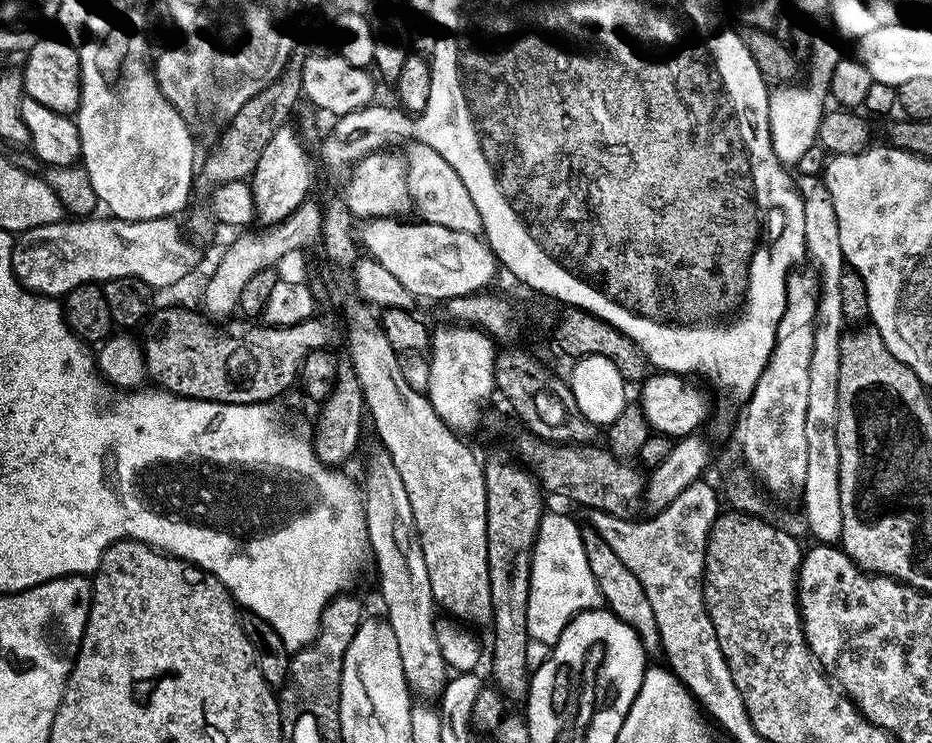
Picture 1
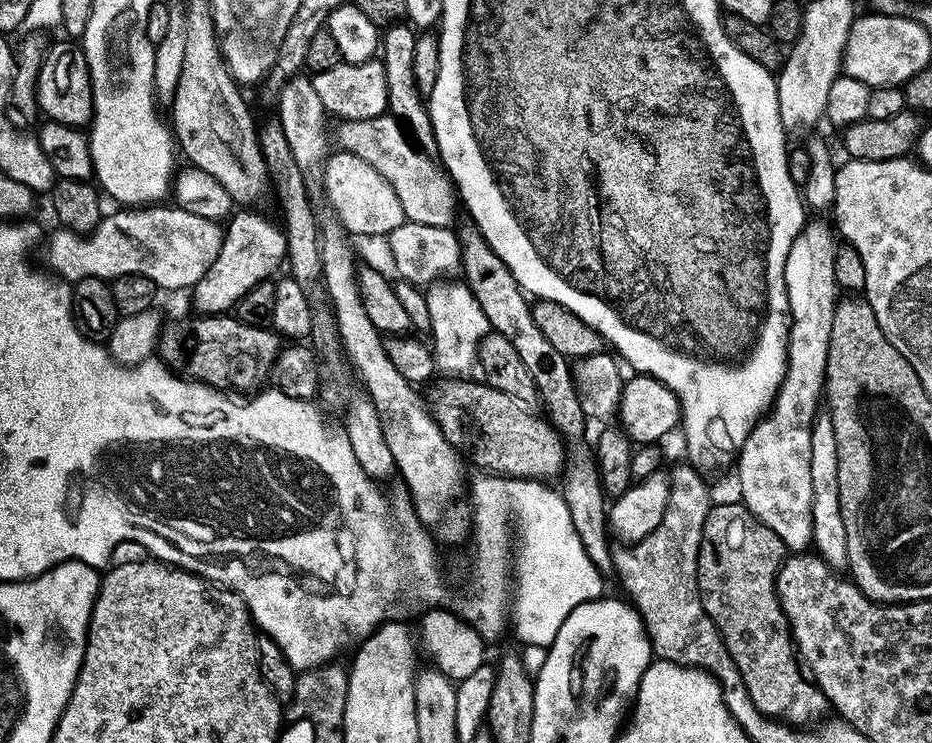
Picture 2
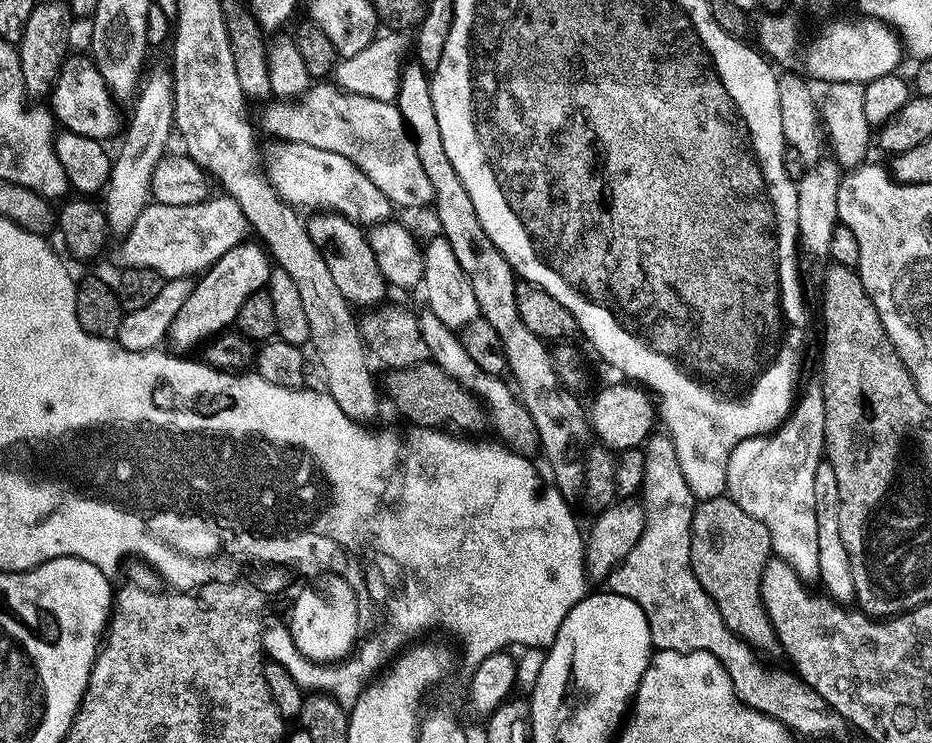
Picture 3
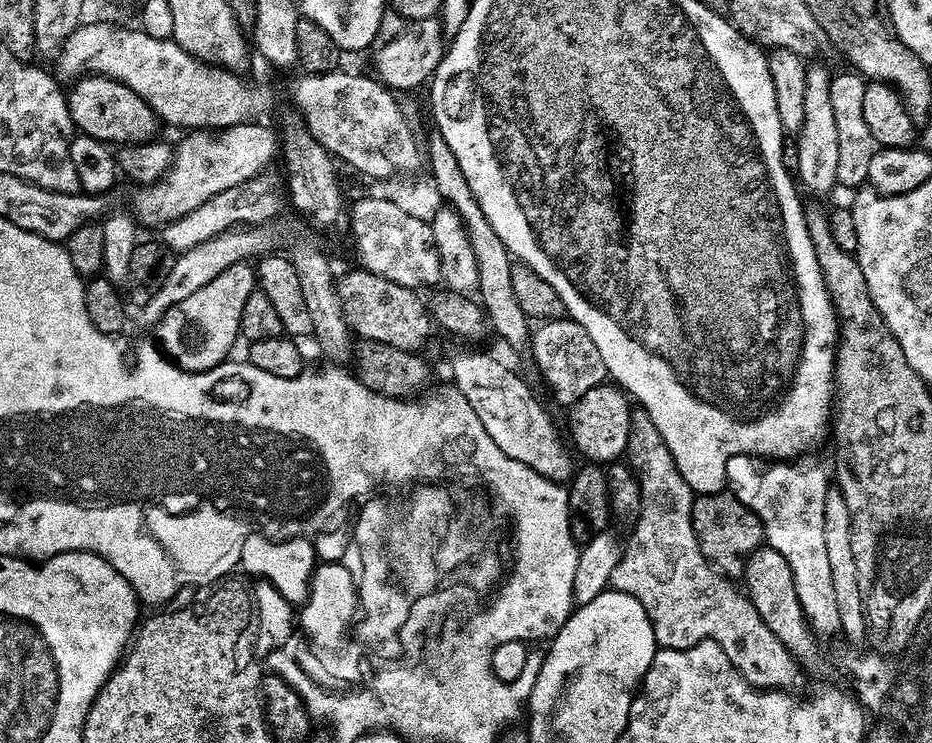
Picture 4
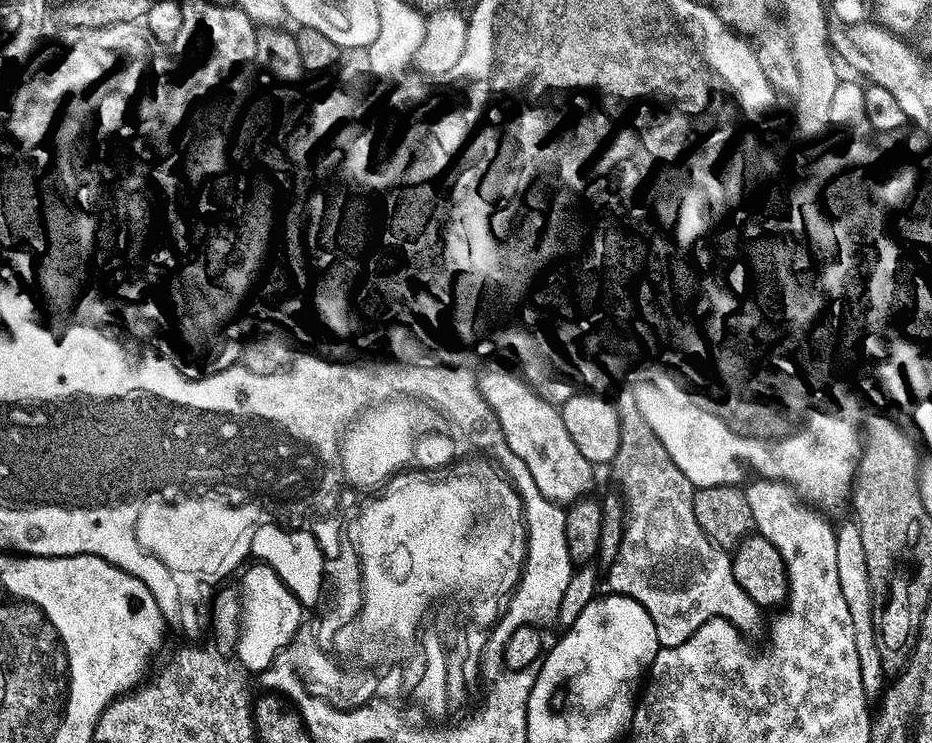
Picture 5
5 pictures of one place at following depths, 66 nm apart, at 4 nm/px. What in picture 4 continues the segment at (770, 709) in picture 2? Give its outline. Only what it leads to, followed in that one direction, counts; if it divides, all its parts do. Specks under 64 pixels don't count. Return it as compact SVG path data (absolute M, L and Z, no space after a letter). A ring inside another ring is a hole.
M731 491L715 492L709 496L697 495L692 502L692 521L702 554L709 564L729 578L743 577L749 558L759 548L765 547L764 523L749 508L742 506Z

